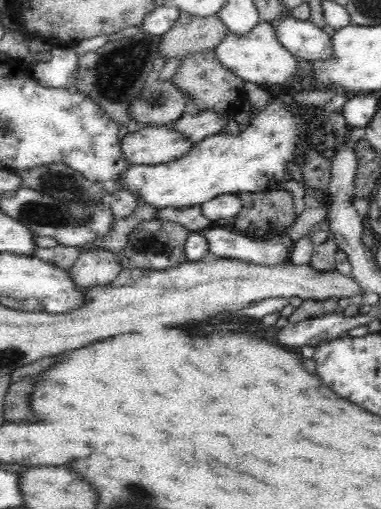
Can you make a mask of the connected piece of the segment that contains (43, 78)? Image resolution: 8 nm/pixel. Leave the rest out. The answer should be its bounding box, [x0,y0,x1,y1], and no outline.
[29,44,78,92]

